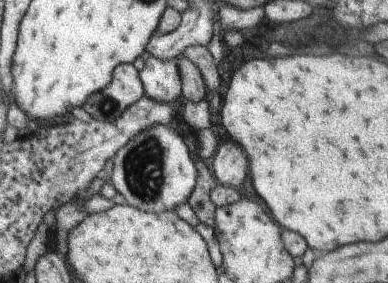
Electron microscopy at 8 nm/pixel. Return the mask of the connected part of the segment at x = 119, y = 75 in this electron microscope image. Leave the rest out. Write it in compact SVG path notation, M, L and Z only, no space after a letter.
M120 64L113 73L112 83L96 93L82 108L92 118L104 123L117 122L133 104L145 97L144 81L133 64Z

